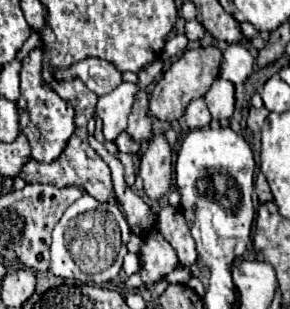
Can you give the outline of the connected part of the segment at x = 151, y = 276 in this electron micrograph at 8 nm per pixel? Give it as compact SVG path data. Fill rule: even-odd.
M152 232L150 236L144 238L140 260L142 260L140 274L146 286L152 286L178 266L178 256L174 248L158 232Z

